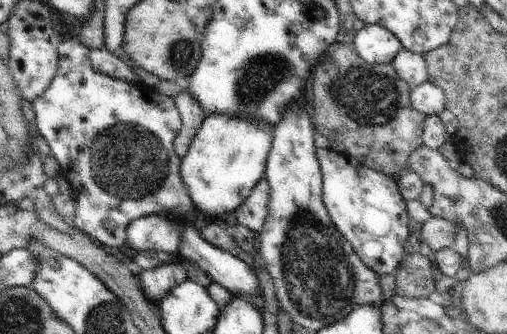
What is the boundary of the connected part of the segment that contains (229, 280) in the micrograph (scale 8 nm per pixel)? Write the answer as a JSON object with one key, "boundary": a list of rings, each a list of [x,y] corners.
{"boundary":[[[76,37],[64,40],[59,46],[59,67],[54,80],[48,90],[32,102],[38,130],[47,140],[51,154],[60,163],[62,176],[70,183],[72,195],[78,202],[70,221],[72,226],[90,235],[101,246],[120,248],[126,242],[127,226],[140,217],[166,215],[167,219],[185,218],[185,223],[181,224],[181,243],[177,250],[180,260],[193,262],[211,278],[212,283],[229,290],[234,297],[250,301],[262,312],[265,300],[253,268],[205,241],[194,227],[195,206],[180,174],[182,158],[173,149],[174,139],[181,129],[181,114],[175,98],[160,94],[144,83],[128,82],[94,72],[90,66],[89,50]]]}

